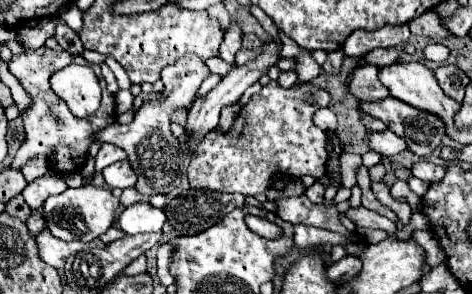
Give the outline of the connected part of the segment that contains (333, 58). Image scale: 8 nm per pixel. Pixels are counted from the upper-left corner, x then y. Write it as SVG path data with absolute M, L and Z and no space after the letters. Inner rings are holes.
M342 49L329 52L327 60L322 66L325 72L328 74L337 74L340 71L344 56Z

